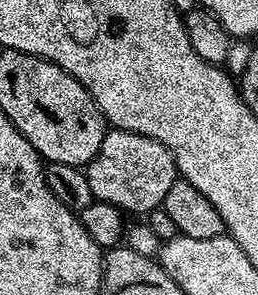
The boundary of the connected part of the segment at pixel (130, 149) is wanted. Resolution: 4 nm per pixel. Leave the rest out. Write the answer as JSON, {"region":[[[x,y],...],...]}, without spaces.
{"region":[[[118,129],[108,130],[104,134],[97,157],[93,157],[93,161],[87,164],[85,170],[92,200],[109,203],[124,213],[132,211],[135,217],[146,216],[147,212],[152,211],[155,207],[163,206],[165,193],[169,193],[169,188],[175,184],[177,178],[173,153],[169,153],[169,149],[165,149],[165,145],[161,145],[141,133]]]}

